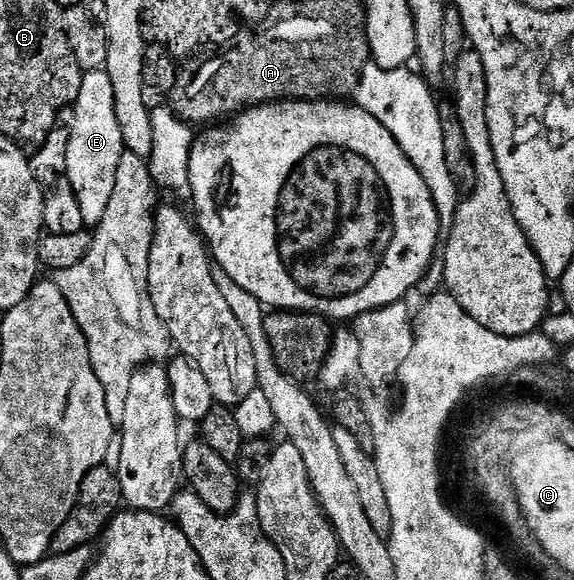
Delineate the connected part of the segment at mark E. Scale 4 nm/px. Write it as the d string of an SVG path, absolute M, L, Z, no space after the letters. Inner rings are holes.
M98 69L85 73L79 96L72 106L73 112L74 122L65 145L66 172L78 196L78 208L82 208L85 227L95 228L106 216L110 196L114 194L121 156L126 152L118 126L117 108L114 107L114 86L107 71Z

